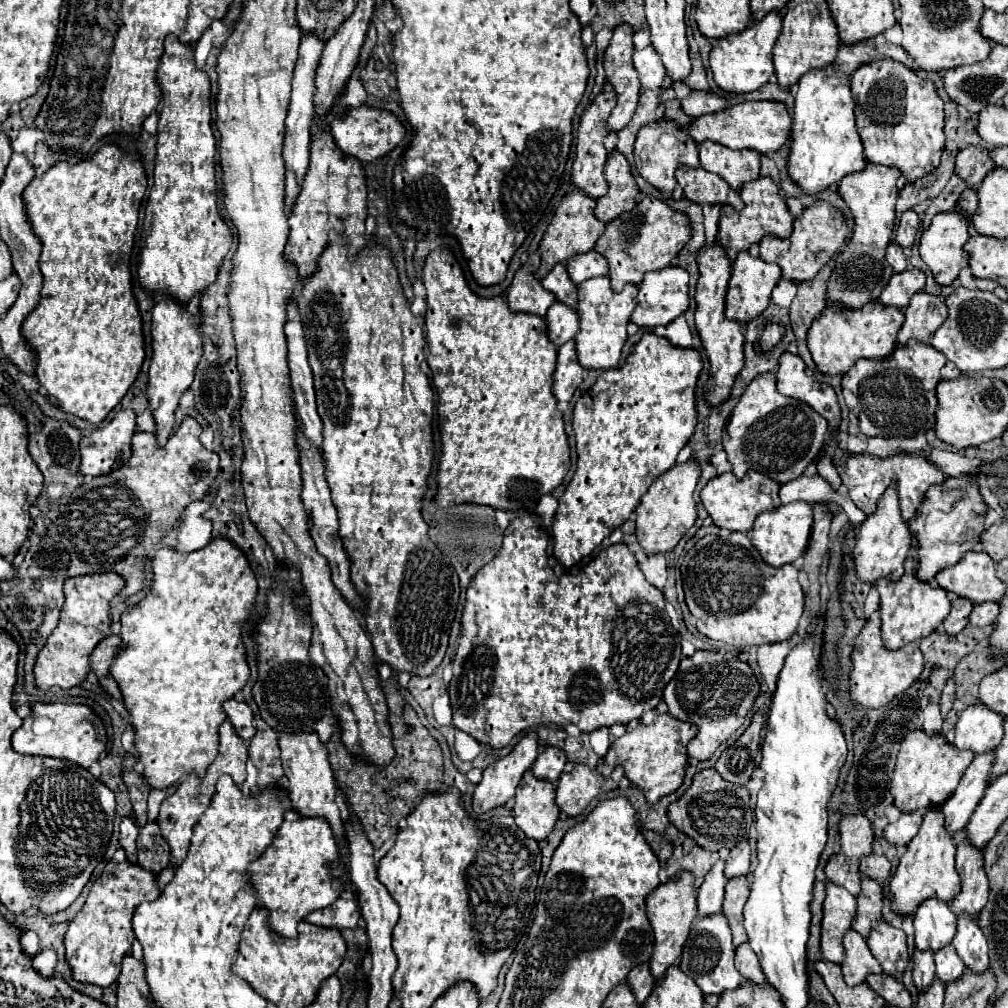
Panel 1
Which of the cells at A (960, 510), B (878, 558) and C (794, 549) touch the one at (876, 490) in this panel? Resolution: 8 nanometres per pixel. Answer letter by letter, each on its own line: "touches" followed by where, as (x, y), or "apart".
A: touches (925, 497)
B: touches (897, 500)
C: apart

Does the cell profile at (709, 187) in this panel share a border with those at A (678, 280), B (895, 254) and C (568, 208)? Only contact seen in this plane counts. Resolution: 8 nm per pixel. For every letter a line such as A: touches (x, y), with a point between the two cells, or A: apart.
A: apart
B: apart
C: apart

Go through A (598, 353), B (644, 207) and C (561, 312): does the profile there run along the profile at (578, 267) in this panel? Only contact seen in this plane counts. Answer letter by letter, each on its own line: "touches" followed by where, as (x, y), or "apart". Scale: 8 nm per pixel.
A: touches (592, 277)
B: touches (605, 258)
C: apart

